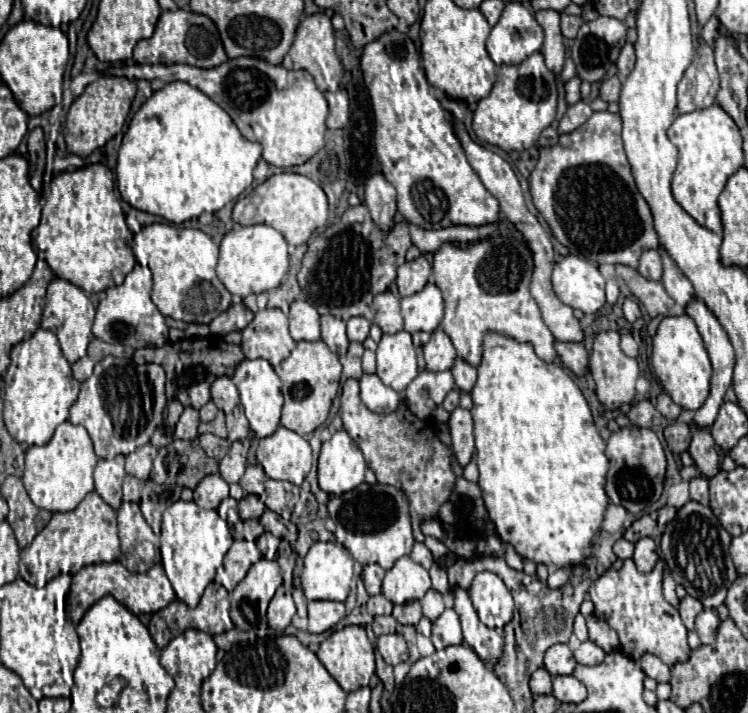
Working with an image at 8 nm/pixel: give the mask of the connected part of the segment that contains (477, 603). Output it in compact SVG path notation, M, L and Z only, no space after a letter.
M482 572L474 578L470 586L470 600L480 622L488 628L504 628L514 616L512 594L492 572Z

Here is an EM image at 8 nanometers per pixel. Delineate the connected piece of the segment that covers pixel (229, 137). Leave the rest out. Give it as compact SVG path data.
M168 82L156 90L134 114L118 150L115 182L122 198L144 212L158 214L168 222L182 224L202 212L218 212L252 186L252 170L260 160L262 146L246 140L228 112L198 88L186 82Z

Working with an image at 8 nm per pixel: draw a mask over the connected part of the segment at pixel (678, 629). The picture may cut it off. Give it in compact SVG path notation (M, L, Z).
M626 560L620 570L606 570L598 582L592 584L588 594L594 602L594 616L608 622L608 626L618 632L622 654L634 660L642 658L644 654L654 654L672 668L674 664L686 662L690 658L690 646L678 610L670 606L662 596L662 580L666 568L666 560L658 560L652 572L640 574L634 562Z

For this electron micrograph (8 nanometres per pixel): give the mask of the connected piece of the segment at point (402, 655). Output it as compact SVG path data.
M386 634L378 638L378 652L382 654L384 662L390 666L396 666L400 662L408 660L408 648L406 640L400 634Z

